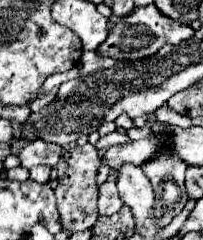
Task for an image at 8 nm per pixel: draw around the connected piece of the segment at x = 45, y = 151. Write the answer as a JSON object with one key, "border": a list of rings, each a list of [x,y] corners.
{"border":[[[30,141],[22,151],[20,151],[20,159],[22,159],[22,167],[32,169],[36,165],[48,165],[48,167],[56,167],[58,159],[60,159],[62,147],[56,143],[46,143],[46,141]]]}

